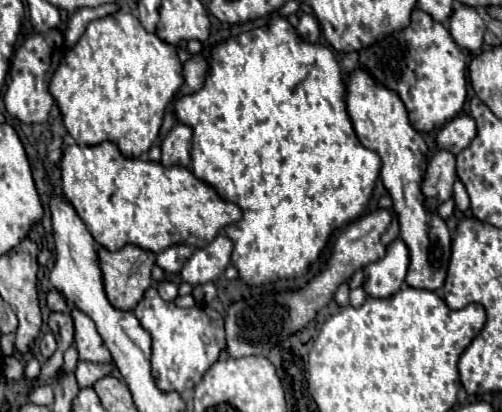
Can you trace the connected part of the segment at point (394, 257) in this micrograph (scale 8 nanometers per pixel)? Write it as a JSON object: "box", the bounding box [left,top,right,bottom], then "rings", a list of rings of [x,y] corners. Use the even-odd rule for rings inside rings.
{"box":[364,239,410,299],"rings":[[[396,239],[394,243],[390,243],[382,259],[364,267],[366,275],[364,291],[370,297],[380,297],[380,299],[394,295],[404,283],[408,263],[410,255],[406,243],[402,239]]]}

